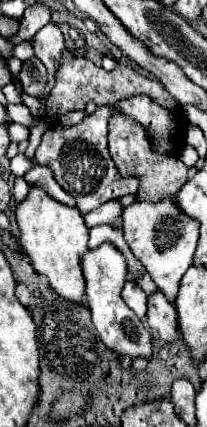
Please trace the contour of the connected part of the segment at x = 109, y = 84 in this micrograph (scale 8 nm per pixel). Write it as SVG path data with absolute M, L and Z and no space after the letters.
M67 48L61 54L61 64L55 72L55 86L51 90L51 96L45 100L45 106L47 106L49 118L59 118L71 110L83 110L83 106L87 102L95 102L97 106L101 106L101 104L111 106L113 102L117 102L121 98L131 98L135 94L147 94L161 106L175 110L179 116L179 122L185 124L179 104L175 102L175 98L171 98L171 94L167 94L167 90L157 80L151 80L129 66L117 66L113 72L105 72L103 68L99 68L93 62L89 62L87 58L83 58L83 54L79 54L75 50L67 50Z

